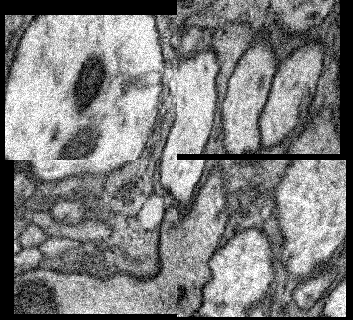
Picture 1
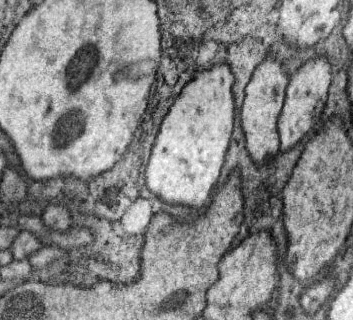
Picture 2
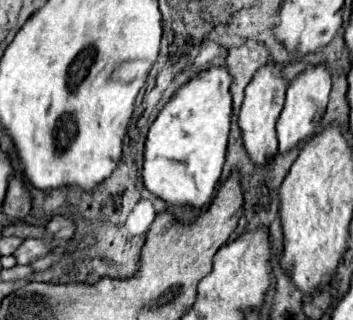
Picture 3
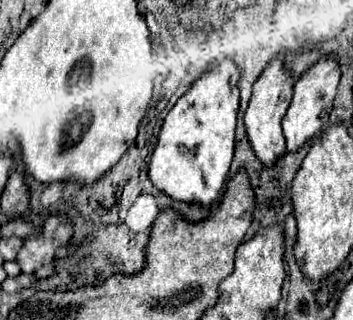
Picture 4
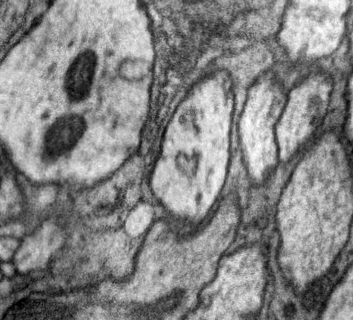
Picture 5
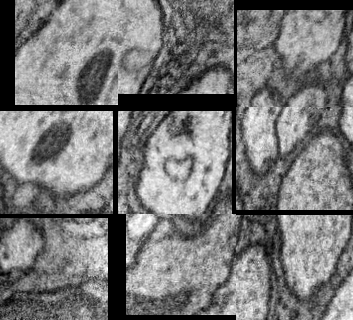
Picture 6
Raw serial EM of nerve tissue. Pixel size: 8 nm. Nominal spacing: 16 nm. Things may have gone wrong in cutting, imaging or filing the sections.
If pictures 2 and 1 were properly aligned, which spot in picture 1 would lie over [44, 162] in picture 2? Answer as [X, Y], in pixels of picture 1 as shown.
[55, 166]

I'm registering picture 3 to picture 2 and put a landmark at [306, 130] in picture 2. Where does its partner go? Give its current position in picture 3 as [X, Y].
[304, 132]

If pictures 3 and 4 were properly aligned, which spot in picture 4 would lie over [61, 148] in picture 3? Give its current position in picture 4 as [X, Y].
[70, 141]

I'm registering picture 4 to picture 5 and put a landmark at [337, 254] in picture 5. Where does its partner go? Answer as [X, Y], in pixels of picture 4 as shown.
[352, 245]

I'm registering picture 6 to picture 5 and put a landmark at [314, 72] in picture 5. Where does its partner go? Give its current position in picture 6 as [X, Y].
[312, 77]

